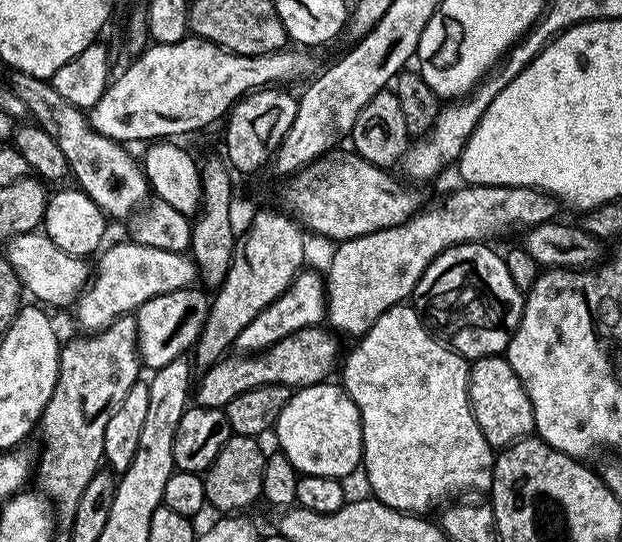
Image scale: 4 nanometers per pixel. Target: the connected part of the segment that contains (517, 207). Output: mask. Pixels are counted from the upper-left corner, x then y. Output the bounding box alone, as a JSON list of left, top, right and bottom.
[325,186,560,336]

